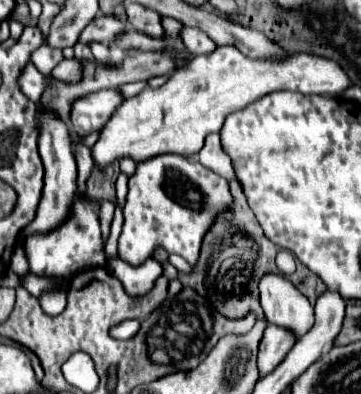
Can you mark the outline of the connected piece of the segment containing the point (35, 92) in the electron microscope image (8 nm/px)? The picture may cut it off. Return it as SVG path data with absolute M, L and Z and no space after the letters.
M32 61L26 63L26 67L20 71L18 75L18 87L20 91L34 103L38 103L42 91L44 91L44 83L46 83L46 77L40 75L40 71L36 69L36 65Z

